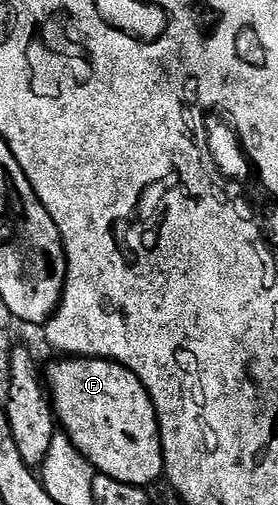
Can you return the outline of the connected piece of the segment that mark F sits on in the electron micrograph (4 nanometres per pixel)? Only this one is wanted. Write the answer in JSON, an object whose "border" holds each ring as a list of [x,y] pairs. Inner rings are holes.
{"border":[[[61,358],[58,364],[53,364],[49,368],[49,376],[47,372],[47,388],[51,393],[51,407],[55,413],[56,419],[63,427],[69,431],[68,439],[74,448],[93,465],[94,469],[102,476],[110,476],[119,482],[127,482],[128,484],[140,484],[148,486],[156,484],[162,479],[165,471],[165,452],[161,448],[161,427],[157,421],[157,411],[153,405],[153,399],[149,397],[149,392],[143,386],[143,382],[139,382],[139,378],[131,370],[127,370],[121,364],[116,364],[113,360],[99,360],[96,358]]]}

